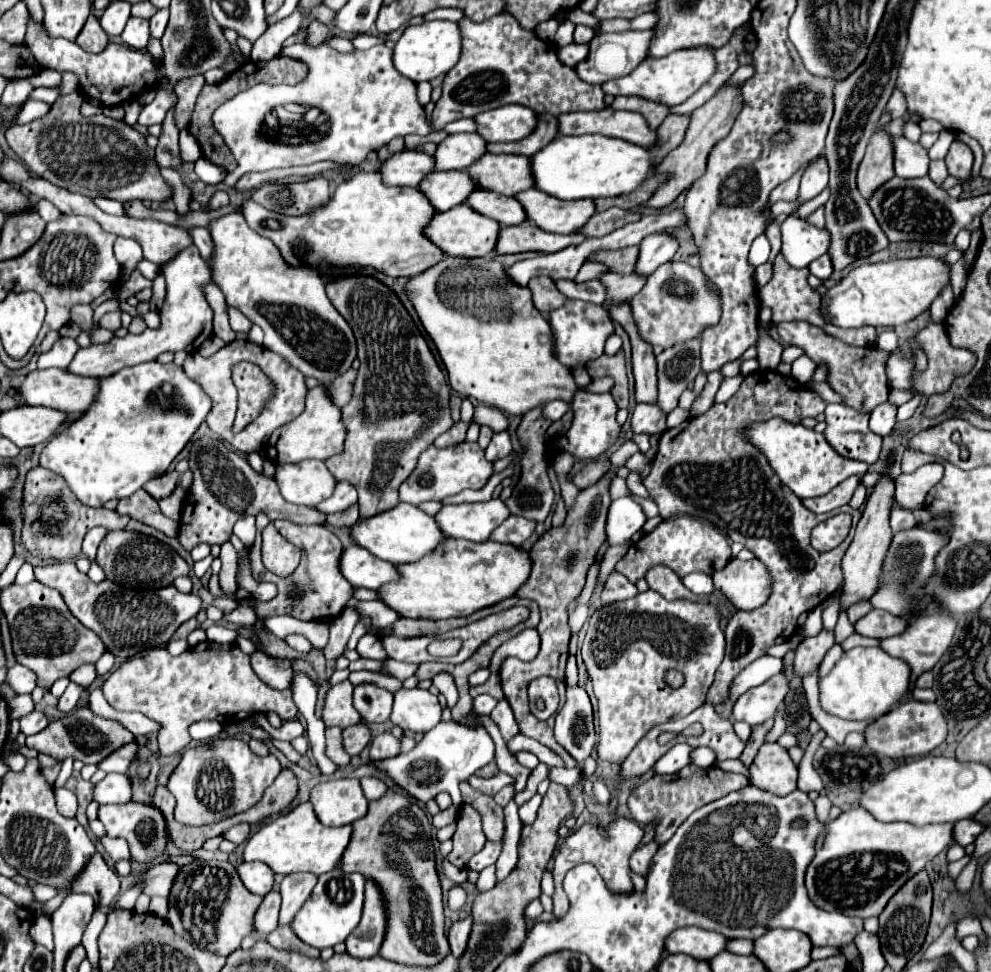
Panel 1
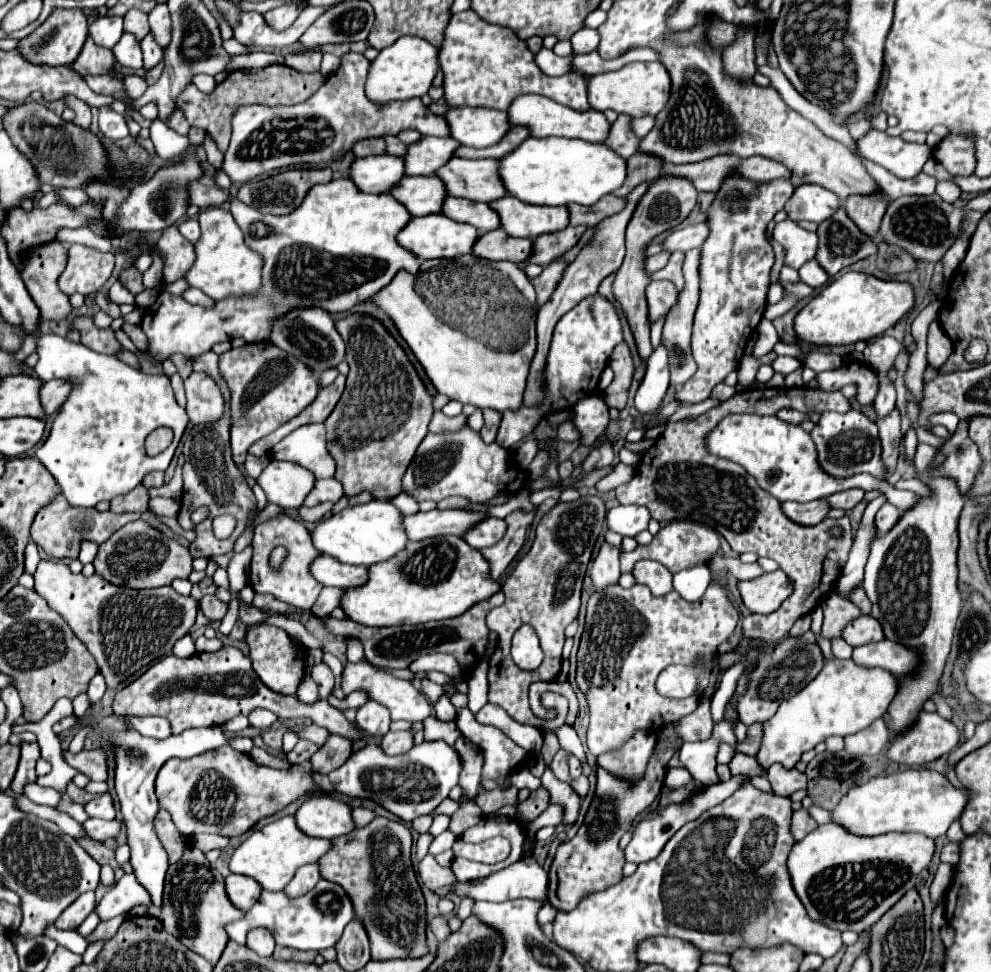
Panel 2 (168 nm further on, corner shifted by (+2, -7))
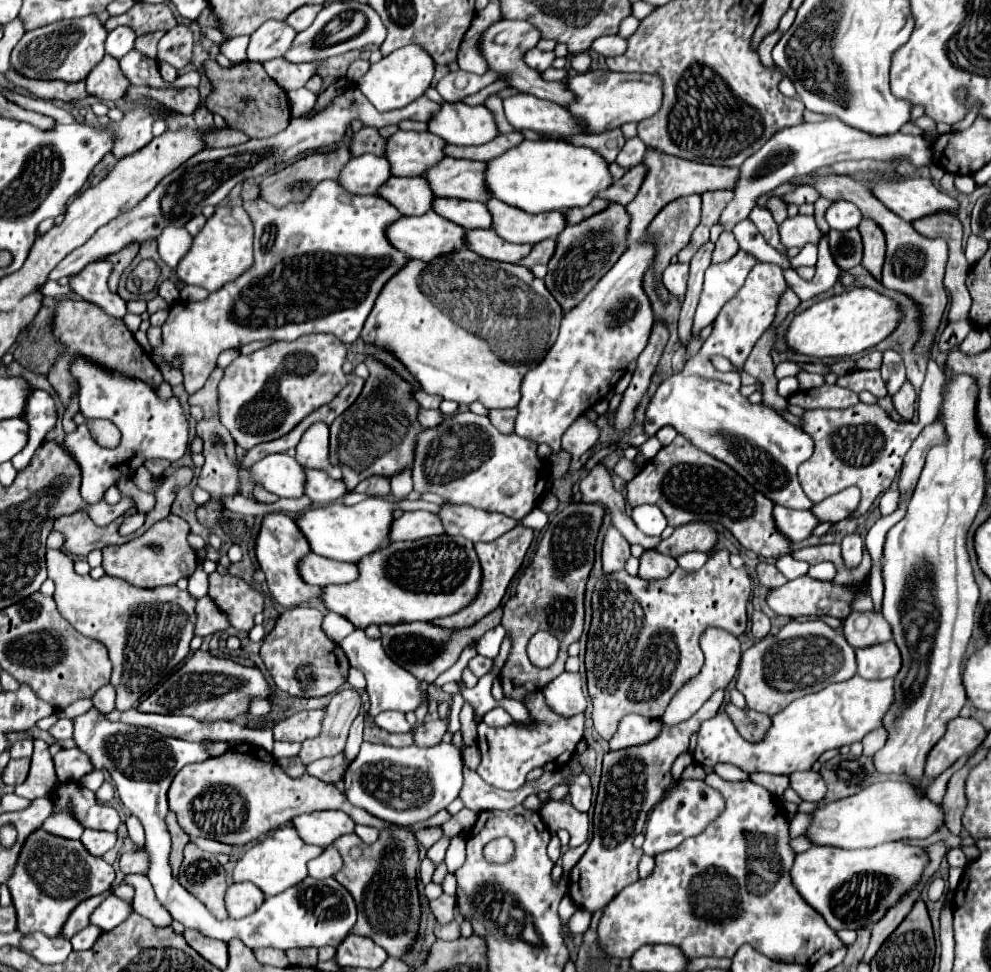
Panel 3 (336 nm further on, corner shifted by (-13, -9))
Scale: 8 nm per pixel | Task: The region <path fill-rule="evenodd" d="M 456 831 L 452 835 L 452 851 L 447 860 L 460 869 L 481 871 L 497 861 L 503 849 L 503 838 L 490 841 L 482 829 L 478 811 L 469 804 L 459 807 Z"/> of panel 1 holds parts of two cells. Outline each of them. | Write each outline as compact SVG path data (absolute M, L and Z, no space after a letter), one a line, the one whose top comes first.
M469 804L459 807L456 825L451 839L452 851L449 852L447 860L455 867L465 869L468 860L482 850L487 839L482 829L480 814Z
M503 838L500 839L500 841L487 840L482 850L474 854L474 856L468 860L465 869L481 871L484 870L484 868L490 867L501 855L502 849Z

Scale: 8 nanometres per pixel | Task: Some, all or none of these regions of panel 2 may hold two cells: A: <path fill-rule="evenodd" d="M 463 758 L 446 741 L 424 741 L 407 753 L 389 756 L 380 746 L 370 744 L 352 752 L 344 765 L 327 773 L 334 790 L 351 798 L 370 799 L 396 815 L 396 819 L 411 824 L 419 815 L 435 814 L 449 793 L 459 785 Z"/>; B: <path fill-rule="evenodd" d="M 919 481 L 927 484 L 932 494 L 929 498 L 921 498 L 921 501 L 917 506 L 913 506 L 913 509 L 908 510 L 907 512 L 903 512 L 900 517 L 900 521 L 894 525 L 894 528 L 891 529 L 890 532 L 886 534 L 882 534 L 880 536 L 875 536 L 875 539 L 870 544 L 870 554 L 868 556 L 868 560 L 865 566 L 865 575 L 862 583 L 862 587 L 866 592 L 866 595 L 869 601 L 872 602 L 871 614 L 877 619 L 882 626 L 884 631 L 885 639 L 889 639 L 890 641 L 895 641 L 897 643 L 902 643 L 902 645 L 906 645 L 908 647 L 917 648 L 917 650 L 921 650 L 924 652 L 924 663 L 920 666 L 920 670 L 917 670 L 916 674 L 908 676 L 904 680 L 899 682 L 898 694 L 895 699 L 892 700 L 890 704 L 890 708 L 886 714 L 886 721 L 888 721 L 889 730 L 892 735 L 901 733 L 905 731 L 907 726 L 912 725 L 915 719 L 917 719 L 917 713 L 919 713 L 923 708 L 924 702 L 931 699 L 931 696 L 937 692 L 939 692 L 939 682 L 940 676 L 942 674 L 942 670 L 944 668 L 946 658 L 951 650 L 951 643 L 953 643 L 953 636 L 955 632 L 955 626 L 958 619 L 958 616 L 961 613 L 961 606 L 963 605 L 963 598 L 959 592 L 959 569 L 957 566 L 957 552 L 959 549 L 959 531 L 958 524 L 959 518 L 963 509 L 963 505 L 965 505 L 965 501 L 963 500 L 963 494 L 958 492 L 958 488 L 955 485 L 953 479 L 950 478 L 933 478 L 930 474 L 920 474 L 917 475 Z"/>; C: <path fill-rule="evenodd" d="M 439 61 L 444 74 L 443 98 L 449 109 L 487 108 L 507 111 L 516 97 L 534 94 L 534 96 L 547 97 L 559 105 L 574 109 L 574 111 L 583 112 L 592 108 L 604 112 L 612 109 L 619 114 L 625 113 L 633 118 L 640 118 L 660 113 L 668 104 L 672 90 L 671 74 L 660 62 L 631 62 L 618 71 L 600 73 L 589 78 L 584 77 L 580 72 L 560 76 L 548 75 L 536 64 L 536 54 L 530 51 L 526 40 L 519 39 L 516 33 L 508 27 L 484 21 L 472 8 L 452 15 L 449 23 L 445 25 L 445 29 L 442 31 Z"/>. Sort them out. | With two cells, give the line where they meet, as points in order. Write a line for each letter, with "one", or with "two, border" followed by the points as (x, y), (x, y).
A: one
B: one
C: two, border (587, 78), (586, 91), (590, 108)

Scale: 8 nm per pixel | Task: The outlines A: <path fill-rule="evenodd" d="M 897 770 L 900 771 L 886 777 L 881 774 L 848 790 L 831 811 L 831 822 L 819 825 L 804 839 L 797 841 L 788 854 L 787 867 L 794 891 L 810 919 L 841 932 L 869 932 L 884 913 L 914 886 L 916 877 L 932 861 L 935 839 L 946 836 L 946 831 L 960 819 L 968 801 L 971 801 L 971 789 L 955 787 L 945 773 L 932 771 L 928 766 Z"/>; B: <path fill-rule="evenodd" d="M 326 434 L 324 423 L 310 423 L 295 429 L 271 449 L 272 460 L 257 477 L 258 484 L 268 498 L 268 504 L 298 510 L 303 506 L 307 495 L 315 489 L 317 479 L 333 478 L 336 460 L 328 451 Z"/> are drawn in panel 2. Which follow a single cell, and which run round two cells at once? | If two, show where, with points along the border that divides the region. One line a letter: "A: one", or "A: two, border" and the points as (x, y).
A: two, border (831, 822), (838, 822), (848, 830), (861, 835), (912, 831), (930, 836), (934, 840)
B: two, border (272, 459), (293, 461), (307, 468), (317, 478)

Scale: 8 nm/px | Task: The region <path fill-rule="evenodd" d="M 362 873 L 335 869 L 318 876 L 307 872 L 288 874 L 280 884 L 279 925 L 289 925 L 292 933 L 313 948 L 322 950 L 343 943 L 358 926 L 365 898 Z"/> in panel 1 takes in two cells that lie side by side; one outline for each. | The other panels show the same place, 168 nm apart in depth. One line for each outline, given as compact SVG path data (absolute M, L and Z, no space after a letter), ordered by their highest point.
M335 869L325 872L318 877L318 882L310 893L310 897L292 918L289 928L292 933L313 948L322 950L333 948L343 943L350 933L358 926L365 898L365 882L362 873L348 873Z
M307 872L288 874L280 884L279 925L290 925L318 882L318 875Z

